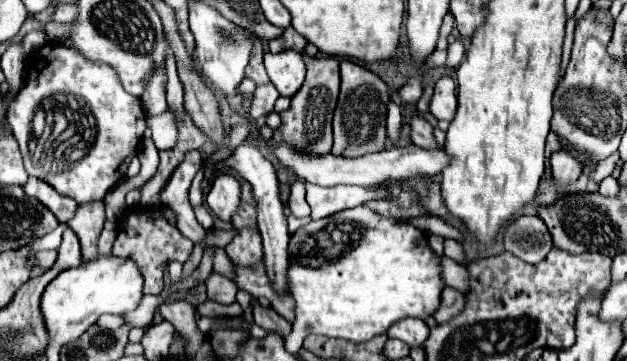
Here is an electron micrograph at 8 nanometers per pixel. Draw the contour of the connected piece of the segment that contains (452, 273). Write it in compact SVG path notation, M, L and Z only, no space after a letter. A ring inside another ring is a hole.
M446 256L442 258L442 278L448 286L452 286L460 292L468 292L468 270L462 264L458 264Z

